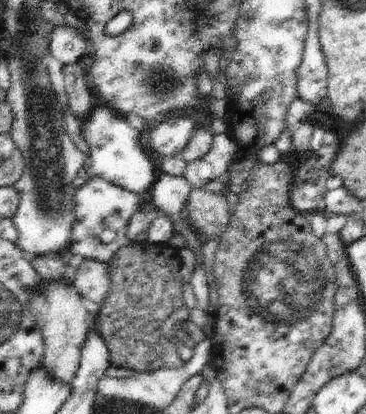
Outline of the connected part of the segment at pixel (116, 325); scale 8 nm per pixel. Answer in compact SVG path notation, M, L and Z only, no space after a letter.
M131 241L129 245L121 247L107 265L111 277L111 291L103 301L99 313L95 315L95 323L91 329L95 329L101 335L107 349L113 351L109 367L127 369L133 373L179 369L183 361L175 353L175 347L157 333L161 323L173 311L185 307L181 299L185 283L179 275L181 271L179 249L167 243L151 245L147 241L141 243Z

